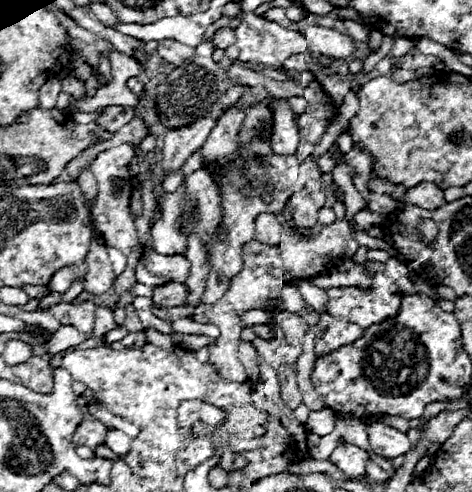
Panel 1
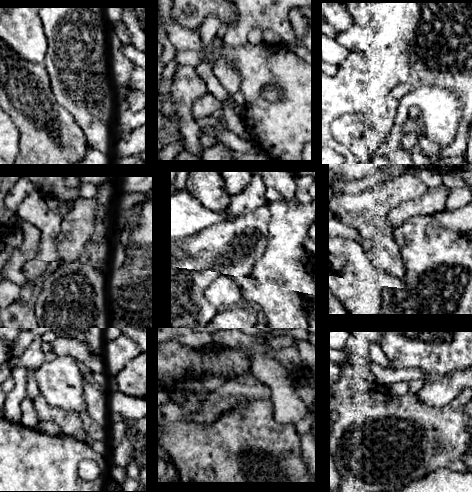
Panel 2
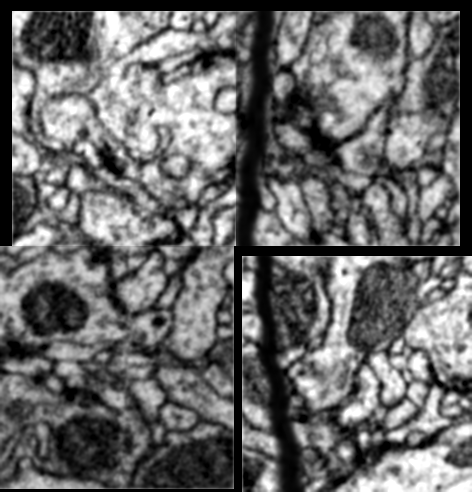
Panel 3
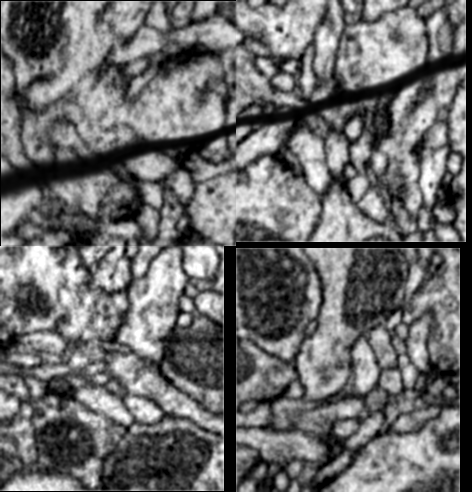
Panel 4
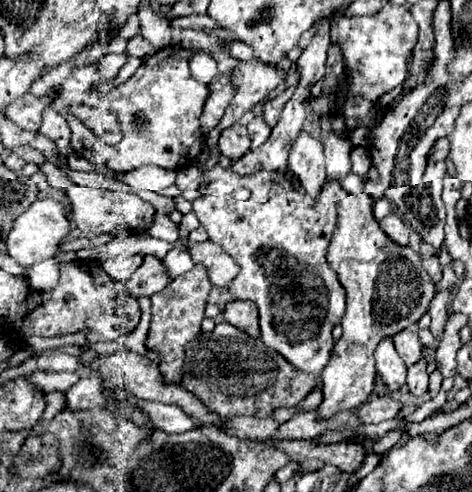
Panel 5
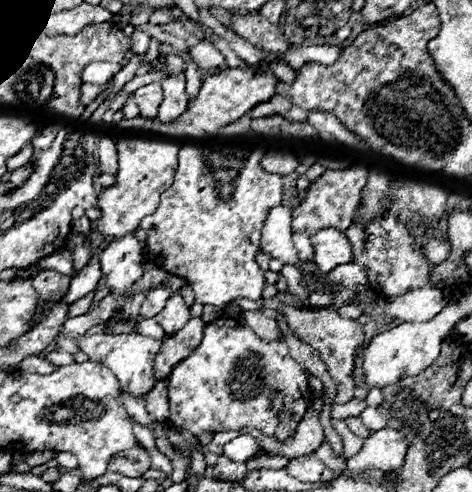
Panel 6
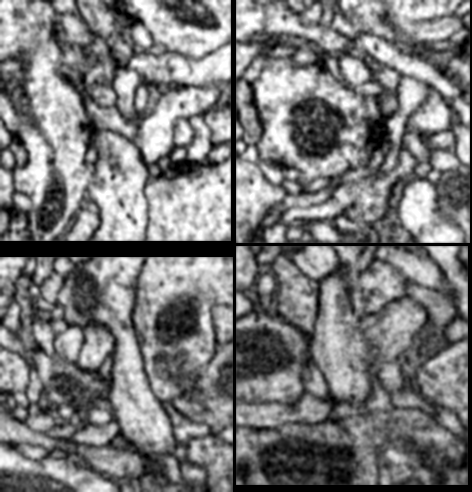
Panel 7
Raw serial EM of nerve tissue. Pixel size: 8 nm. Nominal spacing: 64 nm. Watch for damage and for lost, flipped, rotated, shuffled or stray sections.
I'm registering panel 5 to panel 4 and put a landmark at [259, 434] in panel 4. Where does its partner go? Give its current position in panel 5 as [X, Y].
[284, 441]

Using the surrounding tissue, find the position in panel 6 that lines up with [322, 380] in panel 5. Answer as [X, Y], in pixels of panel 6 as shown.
[240, 118]

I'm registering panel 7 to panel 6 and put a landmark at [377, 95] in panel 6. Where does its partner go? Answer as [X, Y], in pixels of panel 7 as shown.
[258, 462]

